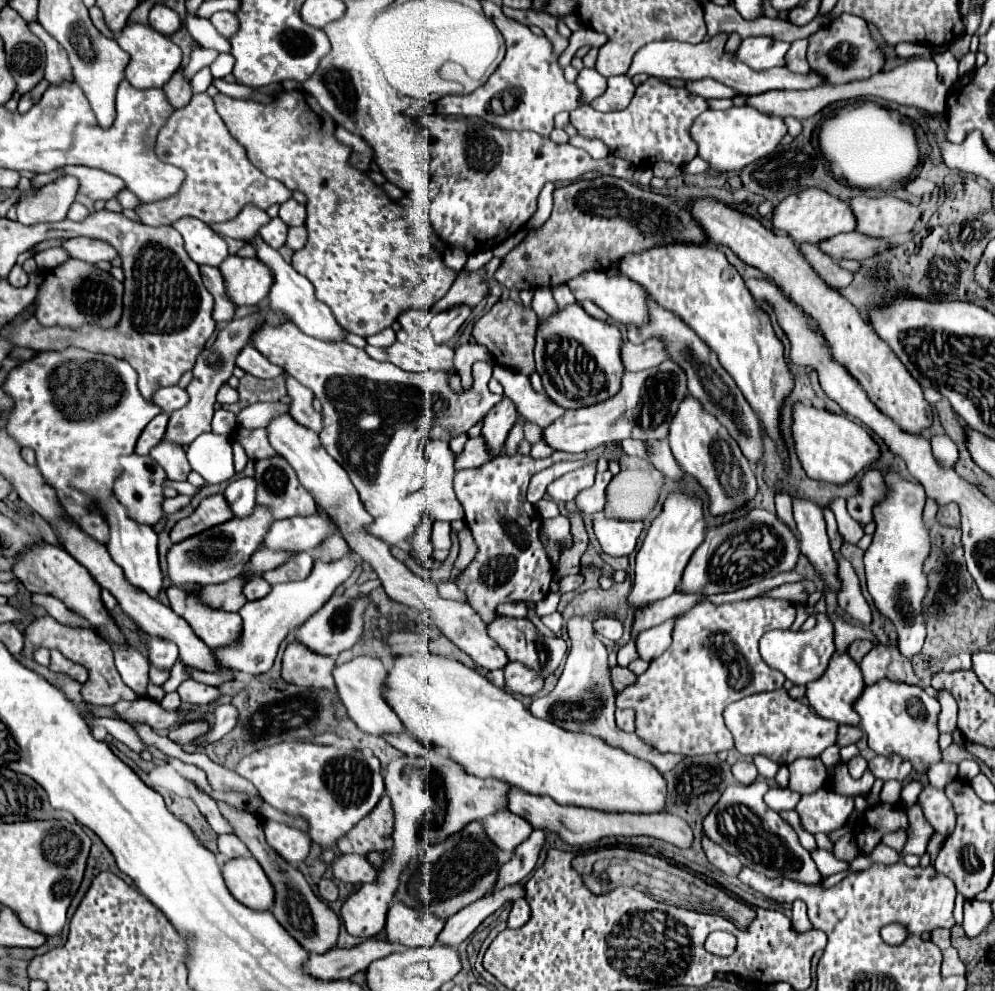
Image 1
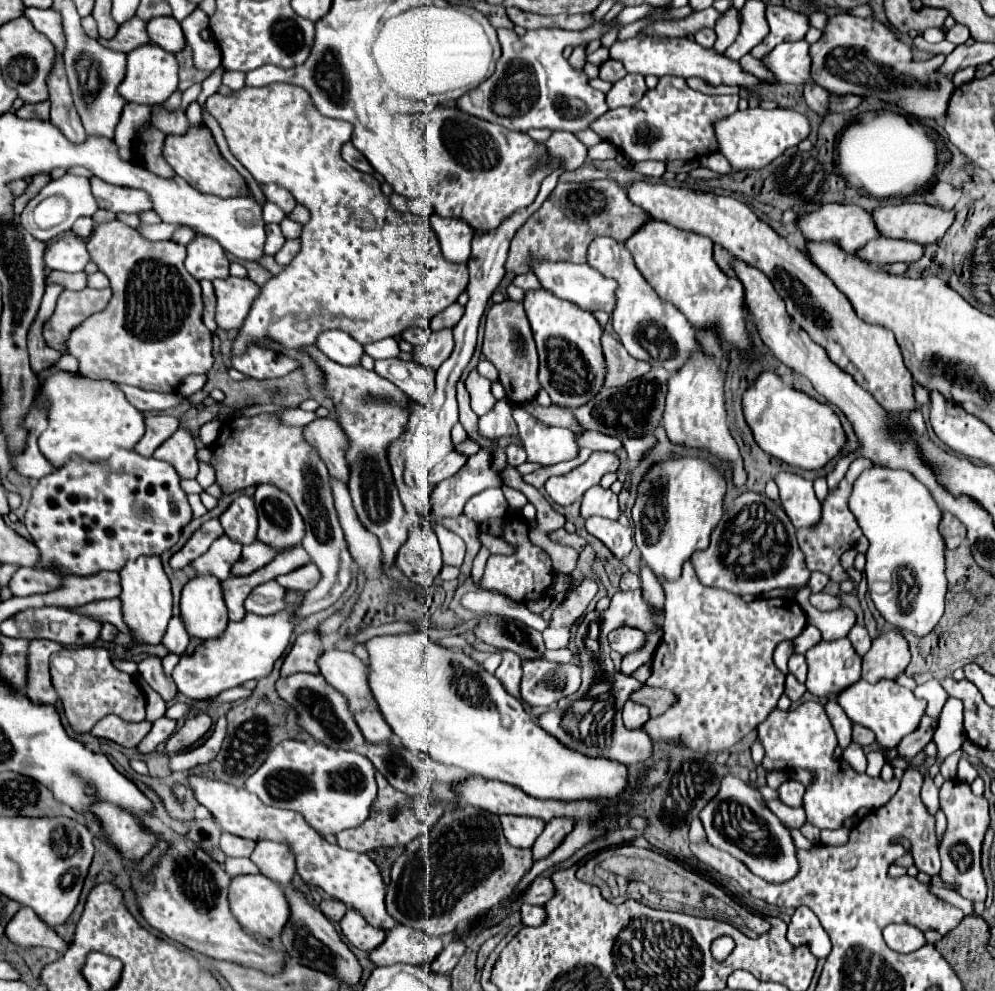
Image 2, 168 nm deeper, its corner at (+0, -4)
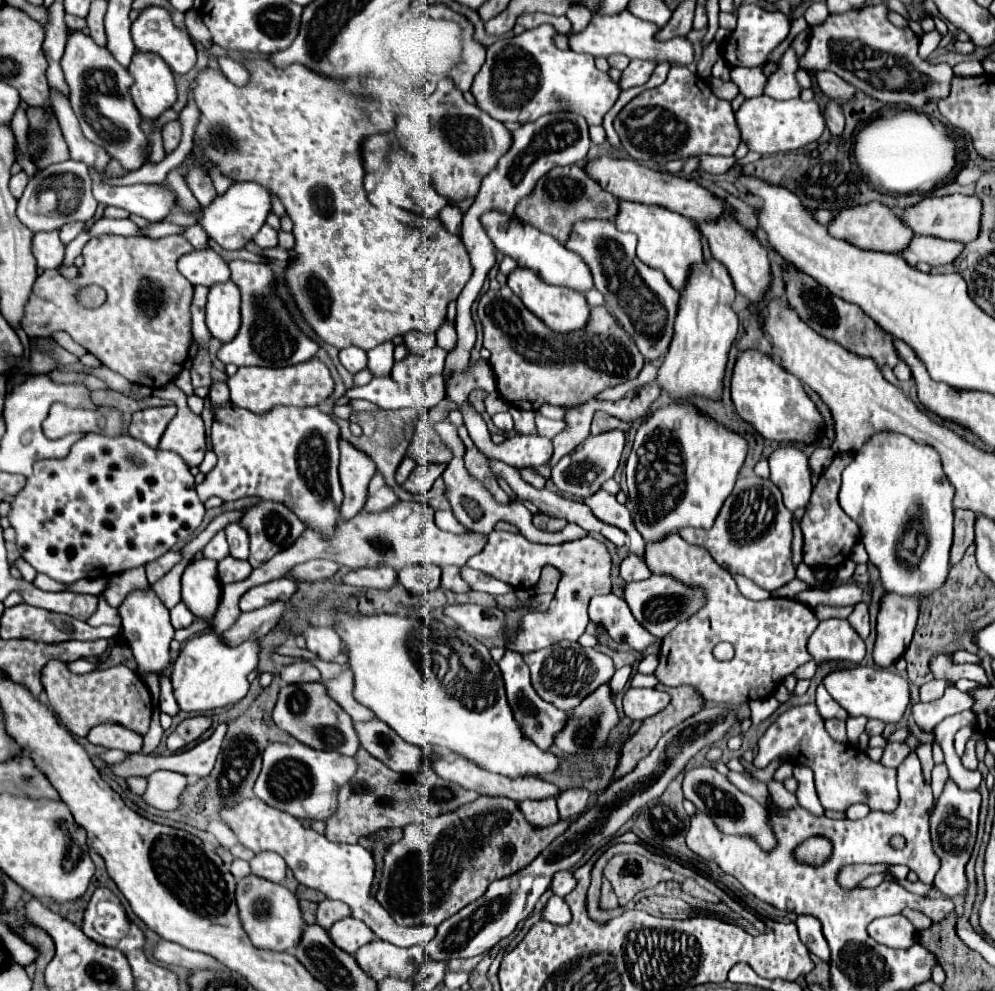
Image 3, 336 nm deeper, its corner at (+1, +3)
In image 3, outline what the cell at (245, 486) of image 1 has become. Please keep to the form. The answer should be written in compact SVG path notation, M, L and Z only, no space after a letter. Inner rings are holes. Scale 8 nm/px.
M240 521L230 523L226 529L226 537L228 537L228 545L230 545L230 557L234 559L248 559L248 533L240 527Z

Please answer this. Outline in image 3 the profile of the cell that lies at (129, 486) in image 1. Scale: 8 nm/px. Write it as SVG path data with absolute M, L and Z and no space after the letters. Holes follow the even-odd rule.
M90 433L90 435L82 437L80 441L76 441L64 459L42 459L42 461L34 463L34 473L26 479L26 485L22 487L22 491L18 491L18 495L12 497L10 513L8 513L8 521L16 531L16 547L18 547L20 557L26 559L38 573L44 573L44 575L48 575L56 581L62 581L62 583L74 583L78 579L110 577L110 575L118 575L126 569L146 565L146 563L158 559L160 555L164 555L168 549L172 549L172 545L176 545L178 541L190 537L196 531L196 527L202 523L202 517L204 517L204 505L198 499L194 475L190 473L188 465L184 463L184 459L178 453L152 449L146 443L142 443L130 435L108 437L108 435L100 435L100 433Z

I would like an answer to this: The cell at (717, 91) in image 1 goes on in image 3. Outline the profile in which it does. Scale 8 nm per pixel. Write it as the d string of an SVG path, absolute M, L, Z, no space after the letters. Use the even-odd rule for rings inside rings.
M788 47L784 51L782 59L778 61L778 69L768 75L764 93L774 97L774 99L794 99L794 97L800 97L802 87L796 81L796 69L798 69L796 51L792 47Z

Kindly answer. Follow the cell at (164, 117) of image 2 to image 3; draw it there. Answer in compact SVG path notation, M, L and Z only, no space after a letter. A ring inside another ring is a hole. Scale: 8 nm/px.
M170 121L166 123L166 127L162 129L162 137L164 137L164 149L166 149L166 155L172 153L178 143L180 143L180 135L182 135L182 127L180 127L180 121Z

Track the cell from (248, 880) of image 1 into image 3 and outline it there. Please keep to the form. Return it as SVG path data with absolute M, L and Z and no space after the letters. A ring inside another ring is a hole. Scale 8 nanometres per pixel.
M248 875L242 881L238 881L236 903L240 909L242 927L248 933L254 947L266 951L290 951L298 945L298 939L302 939L304 919L300 905L296 895L290 893L284 885Z

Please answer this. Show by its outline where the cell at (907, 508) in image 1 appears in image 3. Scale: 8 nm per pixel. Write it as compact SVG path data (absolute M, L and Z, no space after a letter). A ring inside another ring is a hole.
M882 431L882 433L876 433L872 435L854 455L854 461L842 471L842 489L840 489L840 507L844 509L844 513L854 519L860 527L860 541L862 545L866 547L868 551L868 557L870 557L870 563L874 563L878 569L880 569L880 583L884 585L886 591L892 591L892 593L898 593L898 595L914 595L914 593L932 593L936 591L944 581L946 581L946 575L948 575L948 557L950 557L950 545L952 545L952 513L954 513L954 505L952 505L952 499L954 499L954 487L950 485L950 481L946 479L944 471L942 471L942 463L940 463L940 455L932 449L932 447L924 447L924 445L918 445L916 441L912 441L910 437L906 435L898 435L898 433L892 433L892 431ZM918 523L920 525L920 537L926 537L926 543L922 545L920 543L920 537L914 537L916 539L916 545L912 551L904 551L902 549L902 537L912 529L912 525Z

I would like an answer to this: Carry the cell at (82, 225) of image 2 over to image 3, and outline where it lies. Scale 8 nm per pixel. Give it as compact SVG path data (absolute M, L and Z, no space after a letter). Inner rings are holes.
M74 221L74 223L66 223L62 229L60 229L60 239L64 245L68 245L80 231L82 231L84 223L82 221Z

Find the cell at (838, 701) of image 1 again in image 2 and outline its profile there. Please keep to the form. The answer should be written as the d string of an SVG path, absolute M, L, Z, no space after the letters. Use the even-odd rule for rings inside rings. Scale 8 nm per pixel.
M849 638L831 640L831 642L821 640L805 656L809 662L809 674L807 674L805 686L807 686L807 692L811 692L815 698L825 698L825 700L837 698L841 690L847 690L849 686L861 680L861 658L855 654Z

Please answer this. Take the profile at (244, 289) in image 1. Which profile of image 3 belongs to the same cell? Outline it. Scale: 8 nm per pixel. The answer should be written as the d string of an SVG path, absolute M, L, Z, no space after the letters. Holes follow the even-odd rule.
M232 281L210 287L206 327L220 343L230 343L240 329L240 293Z

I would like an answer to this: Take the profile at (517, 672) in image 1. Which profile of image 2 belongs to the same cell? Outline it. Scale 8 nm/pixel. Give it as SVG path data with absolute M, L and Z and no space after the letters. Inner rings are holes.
M525 660L521 676L521 698L529 706L551 706L563 696L573 694L581 684L581 670L575 664L553 664L547 660Z

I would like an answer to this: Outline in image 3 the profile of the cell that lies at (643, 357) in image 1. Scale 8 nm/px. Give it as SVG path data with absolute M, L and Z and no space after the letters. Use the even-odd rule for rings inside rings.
M504 285L498 291L488 289L478 301L478 319L484 331L484 347L494 357L494 373L496 373L496 387L498 393L512 405L524 411L538 411L540 405L580 405L594 399L608 387L616 387L626 379L634 379L640 369L644 367L644 359L634 347L634 339L618 327L618 321L606 311L606 307L590 309L590 319L582 331L574 331L574 335L558 335L550 331L526 305Z

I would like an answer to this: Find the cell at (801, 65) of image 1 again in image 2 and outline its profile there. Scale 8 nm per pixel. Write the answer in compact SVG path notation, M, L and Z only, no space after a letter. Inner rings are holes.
M803 84L803 96L807 106L815 110L819 116L827 114L827 98L829 98L827 90L823 90L819 84Z

